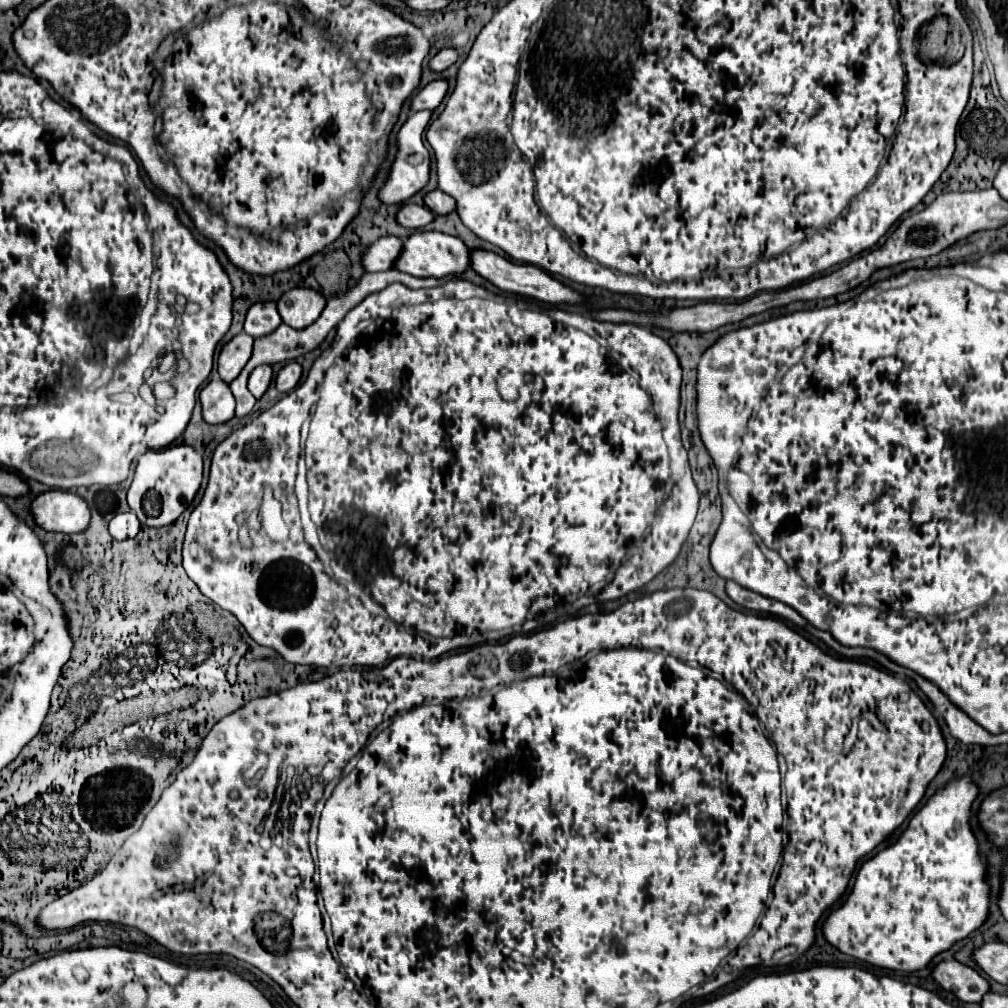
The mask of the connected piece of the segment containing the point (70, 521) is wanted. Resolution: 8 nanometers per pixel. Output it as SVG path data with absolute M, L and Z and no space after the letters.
M64 490L38 494L30 504L30 514L36 526L62 534L82 532L90 522L88 504L80 496Z

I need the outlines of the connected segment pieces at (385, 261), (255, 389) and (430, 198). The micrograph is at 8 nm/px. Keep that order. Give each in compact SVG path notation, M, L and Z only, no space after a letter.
M382 236L380 240L376 240L376 244L368 244L368 248L364 248L364 260L360 260L360 264L364 264L366 272L390 270L400 254L400 248L400 238Z
M264 364L262 366L256 366L252 370L250 378L248 378L248 390L252 392L252 396L260 398L266 392L270 380L272 380L272 368L270 366L264 366Z
M442 190L426 192L426 194L424 194L424 204L426 204L432 212L436 212L436 214L448 214L448 212L452 212L452 210L456 208L454 200L452 200L448 194L444 194Z

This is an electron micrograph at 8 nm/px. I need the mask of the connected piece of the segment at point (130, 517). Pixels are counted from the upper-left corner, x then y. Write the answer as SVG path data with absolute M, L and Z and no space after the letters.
M126 512L126 514L116 514L110 520L110 536L114 540L126 540L126 538L134 538L140 530L140 522L136 518L134 512Z

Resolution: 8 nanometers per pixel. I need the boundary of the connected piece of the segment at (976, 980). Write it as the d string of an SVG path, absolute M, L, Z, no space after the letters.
M944 960L934 966L932 978L948 992L954 992L962 1002L980 1002L982 996L990 990L986 978L982 978L970 966L960 964L958 960Z

